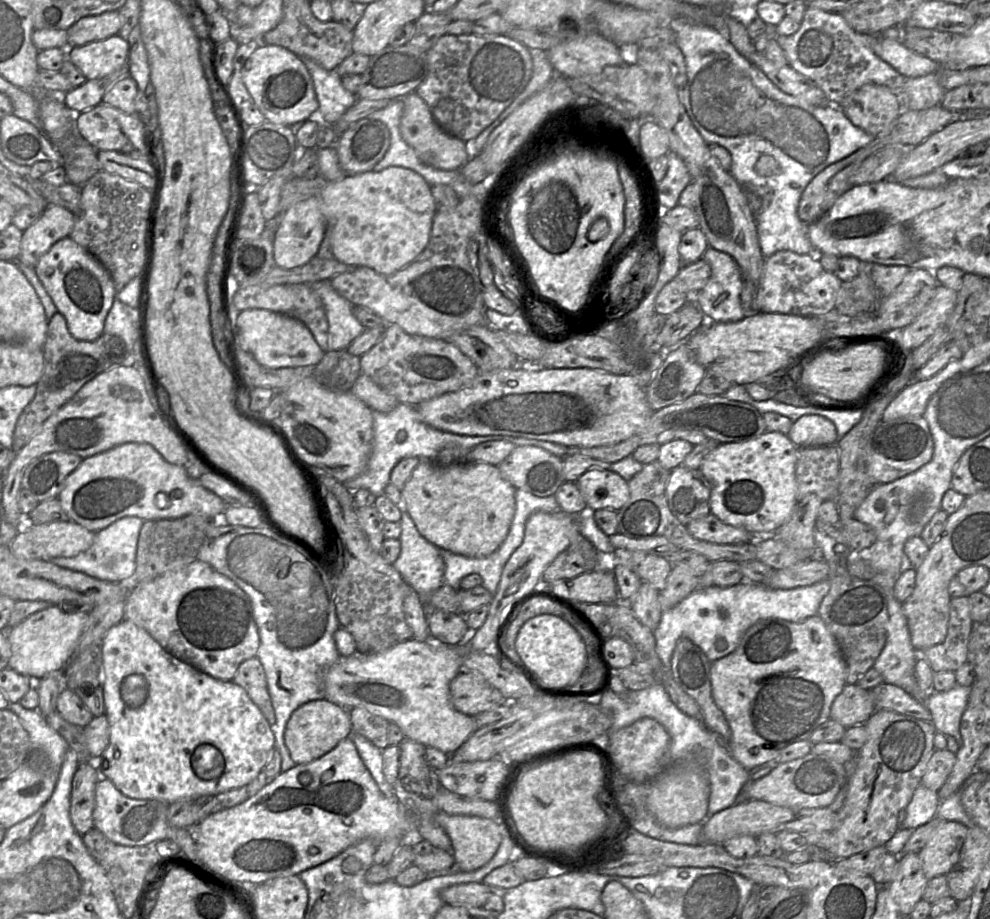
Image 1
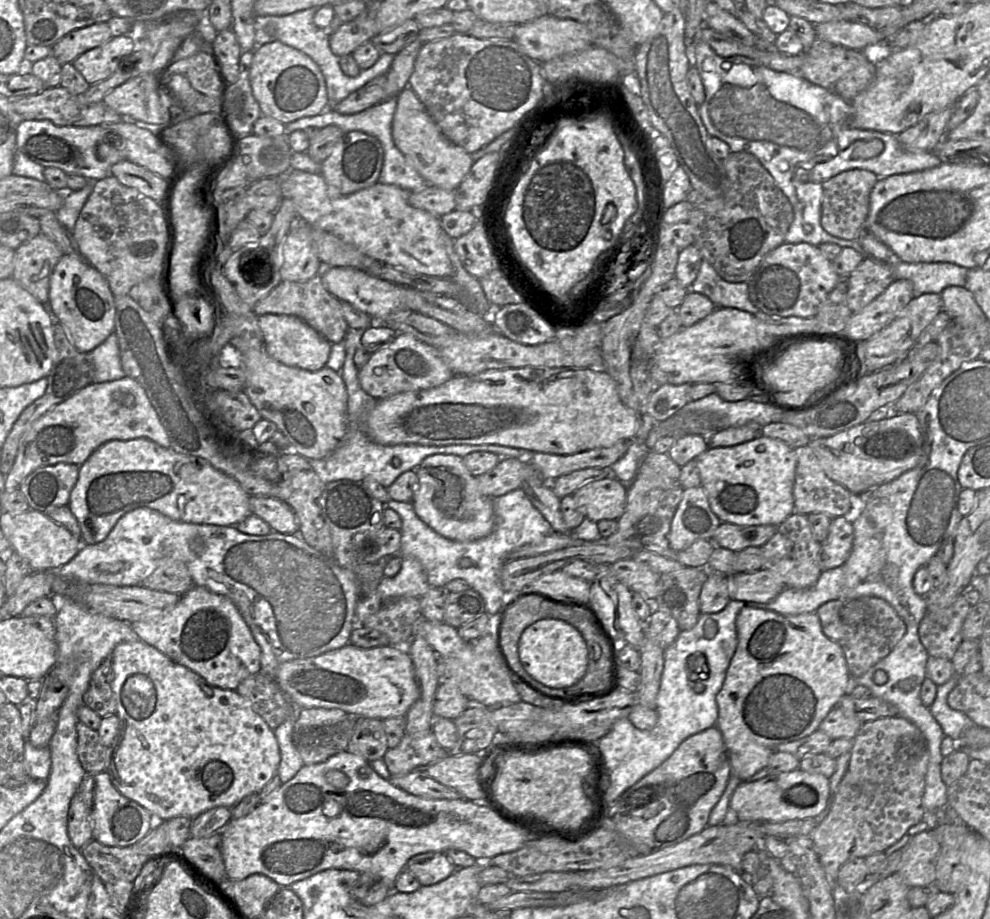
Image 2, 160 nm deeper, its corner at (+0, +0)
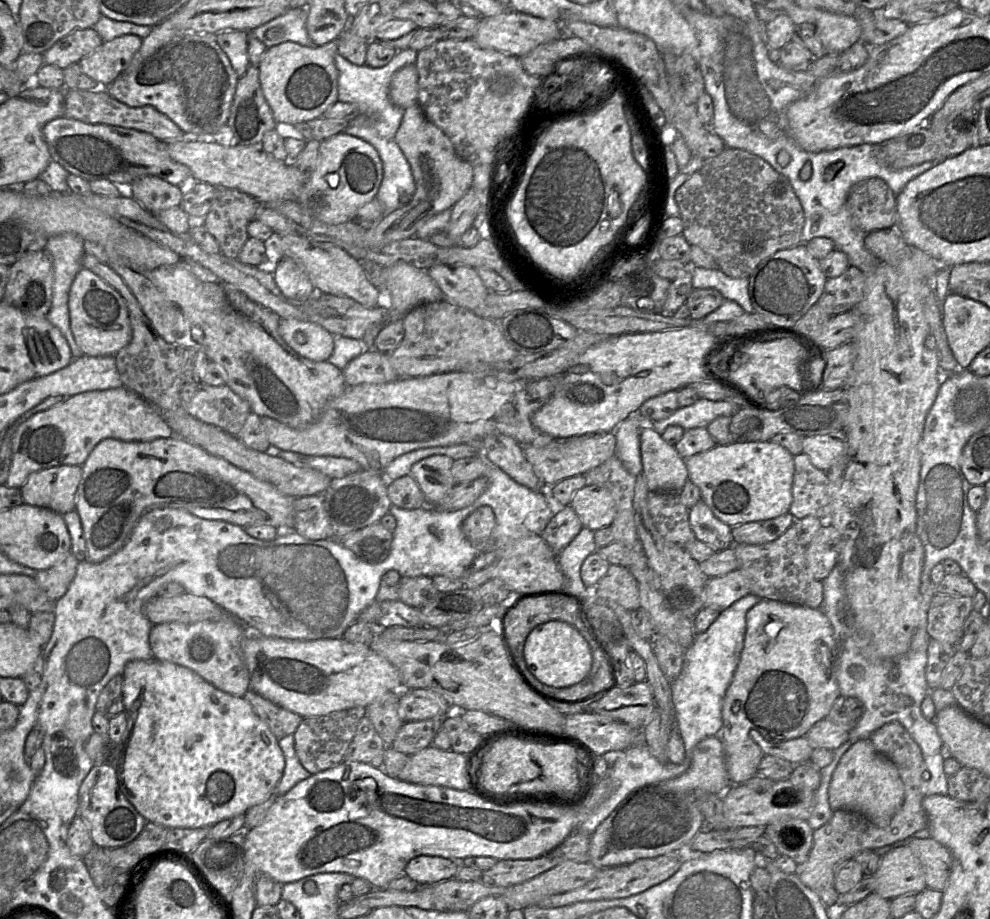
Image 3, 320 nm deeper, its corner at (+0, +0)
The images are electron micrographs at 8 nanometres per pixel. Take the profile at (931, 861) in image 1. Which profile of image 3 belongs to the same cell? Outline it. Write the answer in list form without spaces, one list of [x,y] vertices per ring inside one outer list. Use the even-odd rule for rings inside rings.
[[[908,845],[895,848],[882,856],[872,877],[874,892],[887,900],[903,895],[917,895],[927,888],[922,864]]]

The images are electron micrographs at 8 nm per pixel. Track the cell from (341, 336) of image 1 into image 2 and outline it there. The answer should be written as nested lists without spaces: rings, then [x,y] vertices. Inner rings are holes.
[[[349,328],[344,338],[346,358],[340,374],[344,380],[348,394],[348,414],[350,430],[340,444],[326,458],[308,460],[318,477],[325,483],[338,480],[362,481],[373,478],[385,488],[388,488],[402,473],[414,470],[426,457],[435,454],[457,455],[464,457],[471,452],[492,452],[501,458],[518,458],[521,461],[531,462],[533,454],[526,449],[506,447],[496,444],[459,444],[446,446],[430,446],[420,444],[382,445],[373,441],[366,430],[366,419],[369,412],[376,405],[378,399],[367,394],[359,382],[359,370],[354,363],[354,354],[361,346],[361,337],[364,329]]]

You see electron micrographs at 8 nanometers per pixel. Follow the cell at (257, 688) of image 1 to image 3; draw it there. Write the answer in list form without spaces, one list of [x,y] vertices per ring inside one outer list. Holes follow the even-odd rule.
[[[248,689],[243,697],[251,704],[254,712],[268,724],[277,739],[294,734],[303,720],[301,715],[274,704],[252,689]]]

